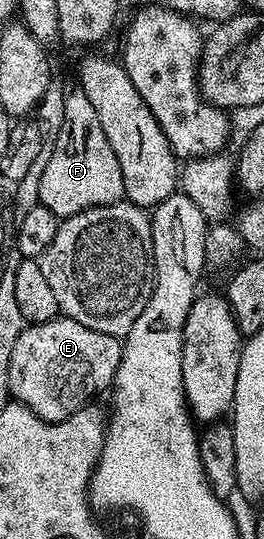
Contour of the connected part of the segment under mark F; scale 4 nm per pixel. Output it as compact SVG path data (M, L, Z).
M94 114L87 119L63 119L53 157L49 157L45 173L41 173L39 203L65 220L85 209L118 203L123 198L121 165L117 165L117 153L113 153L113 145L109 145L109 137L101 129L101 120Z

